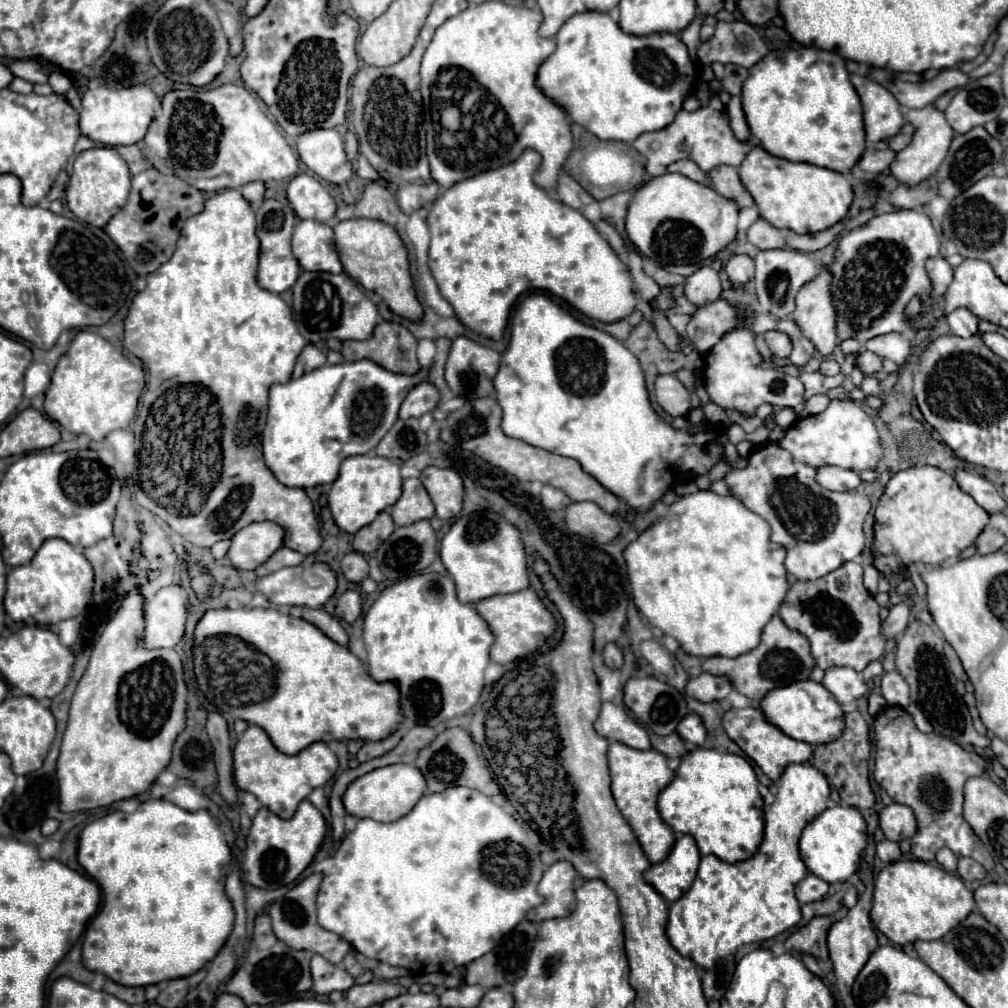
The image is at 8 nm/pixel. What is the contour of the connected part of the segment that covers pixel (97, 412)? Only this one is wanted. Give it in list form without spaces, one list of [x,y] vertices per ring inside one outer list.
[[[78,331],[52,373],[52,385],[44,399],[44,411],[64,429],[102,441],[110,431],[128,427],[136,413],[136,403],[142,389],[142,367],[128,361],[124,353],[104,337],[92,331]]]

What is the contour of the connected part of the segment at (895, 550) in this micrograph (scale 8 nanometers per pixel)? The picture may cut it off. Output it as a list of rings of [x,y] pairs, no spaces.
[[[930,465],[896,473],[878,499],[874,515],[874,567],[886,579],[892,579],[918,561],[924,565],[942,565],[950,559],[958,559],[958,555],[974,543],[990,517],[970,495],[958,489],[950,473]]]

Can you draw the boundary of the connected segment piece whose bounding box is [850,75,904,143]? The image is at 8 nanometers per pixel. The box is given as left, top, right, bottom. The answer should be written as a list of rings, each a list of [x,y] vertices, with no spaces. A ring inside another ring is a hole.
[[[850,75],[850,81],[862,101],[866,139],[876,143],[894,137],[904,125],[902,109],[900,103],[896,103],[896,97],[868,77]]]

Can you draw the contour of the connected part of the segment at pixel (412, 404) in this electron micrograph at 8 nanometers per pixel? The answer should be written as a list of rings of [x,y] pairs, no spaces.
[[[426,381],[418,383],[402,401],[400,419],[422,417],[424,413],[430,413],[436,405],[438,405],[438,389]]]

